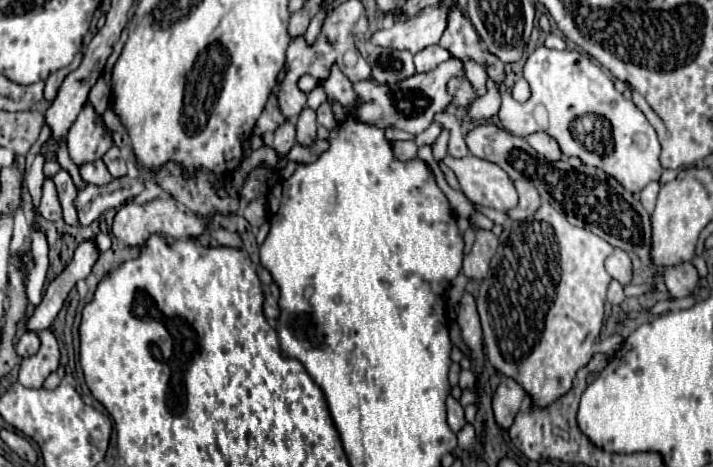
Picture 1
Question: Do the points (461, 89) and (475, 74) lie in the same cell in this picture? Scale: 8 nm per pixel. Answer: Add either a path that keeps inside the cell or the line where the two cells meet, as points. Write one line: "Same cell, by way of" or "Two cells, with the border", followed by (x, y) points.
Two cells, with the border (465, 77), (467, 77), (467, 80), (469, 80), (469, 82), (471, 83), (471, 86), (473, 87), (473, 92), (475, 92), (475, 94), (478, 97)

